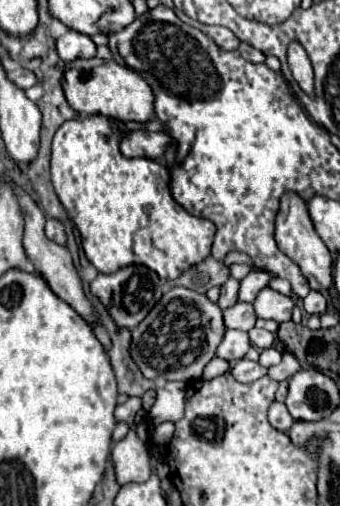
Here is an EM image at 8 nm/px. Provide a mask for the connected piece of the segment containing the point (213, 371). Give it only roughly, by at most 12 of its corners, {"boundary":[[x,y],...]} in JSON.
{"boundary":[[219,357],[207,363],[203,379],[225,375],[231,367]]}

